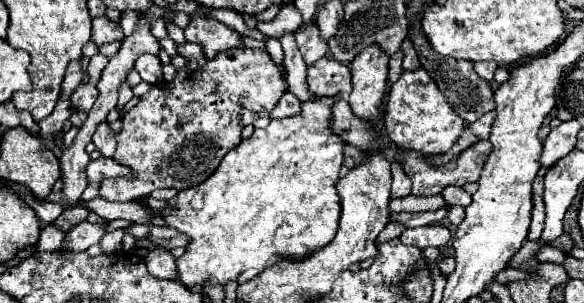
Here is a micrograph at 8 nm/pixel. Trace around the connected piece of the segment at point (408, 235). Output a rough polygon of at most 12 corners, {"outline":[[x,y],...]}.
{"outline":[[443,225],[407,229],[405,245],[443,247],[451,233]]}

